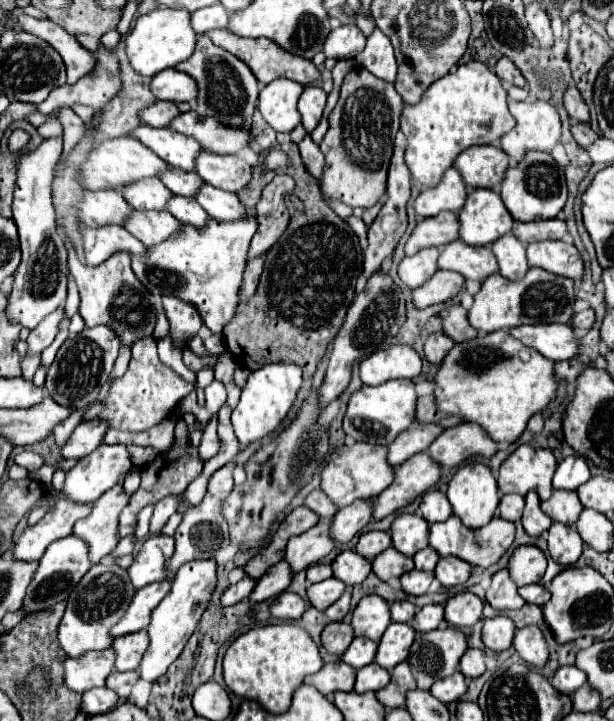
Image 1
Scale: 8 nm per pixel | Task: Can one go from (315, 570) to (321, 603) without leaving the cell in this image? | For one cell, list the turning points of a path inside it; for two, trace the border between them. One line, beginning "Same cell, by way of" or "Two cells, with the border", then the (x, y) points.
Two cells, with the border (309, 584), (321, 583), (322, 581), (328, 580), (330, 579), (330, 577), (333, 576)

